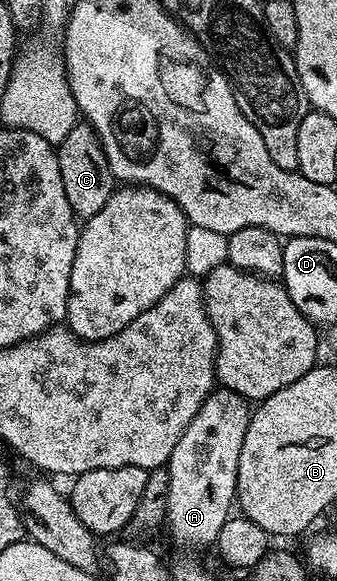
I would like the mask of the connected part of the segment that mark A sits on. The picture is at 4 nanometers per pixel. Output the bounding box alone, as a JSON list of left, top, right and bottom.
[165,388,249,548]

